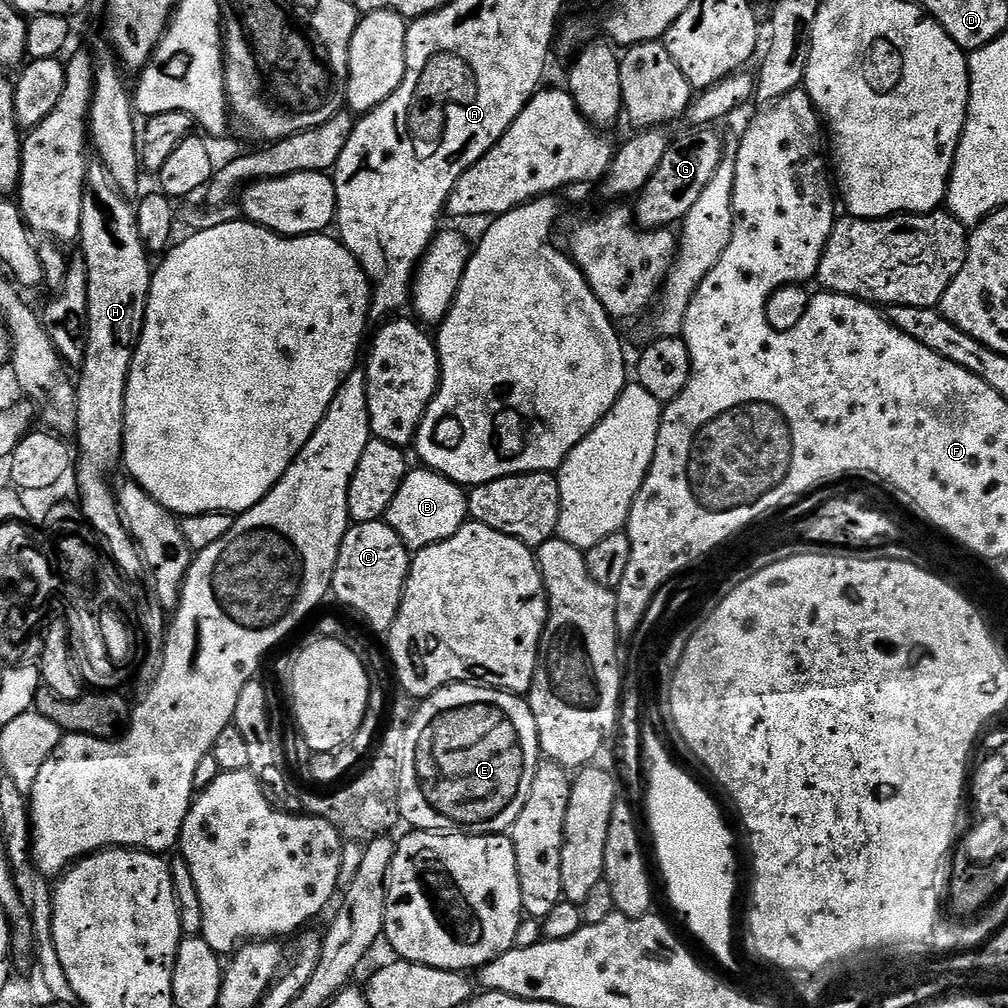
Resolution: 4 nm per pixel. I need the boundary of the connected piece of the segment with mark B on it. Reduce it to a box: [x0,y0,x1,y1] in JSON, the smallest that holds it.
[386,466,468,553]

